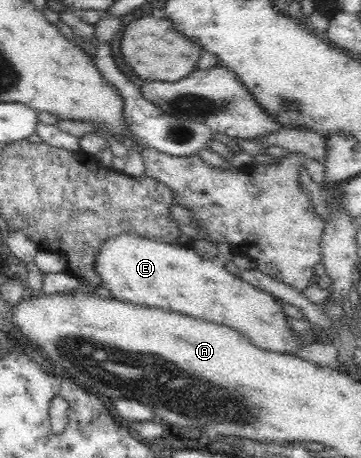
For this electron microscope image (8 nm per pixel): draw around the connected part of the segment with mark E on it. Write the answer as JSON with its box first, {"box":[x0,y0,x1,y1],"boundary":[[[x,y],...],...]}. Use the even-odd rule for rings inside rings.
{"box":[95,234,303,354],"boundary":[[[135,234],[109,238],[95,258],[96,272],[113,299],[179,312],[238,330],[253,346],[280,354],[303,347],[287,327],[281,300],[229,273],[217,259],[205,260],[191,246],[157,242]]]}

